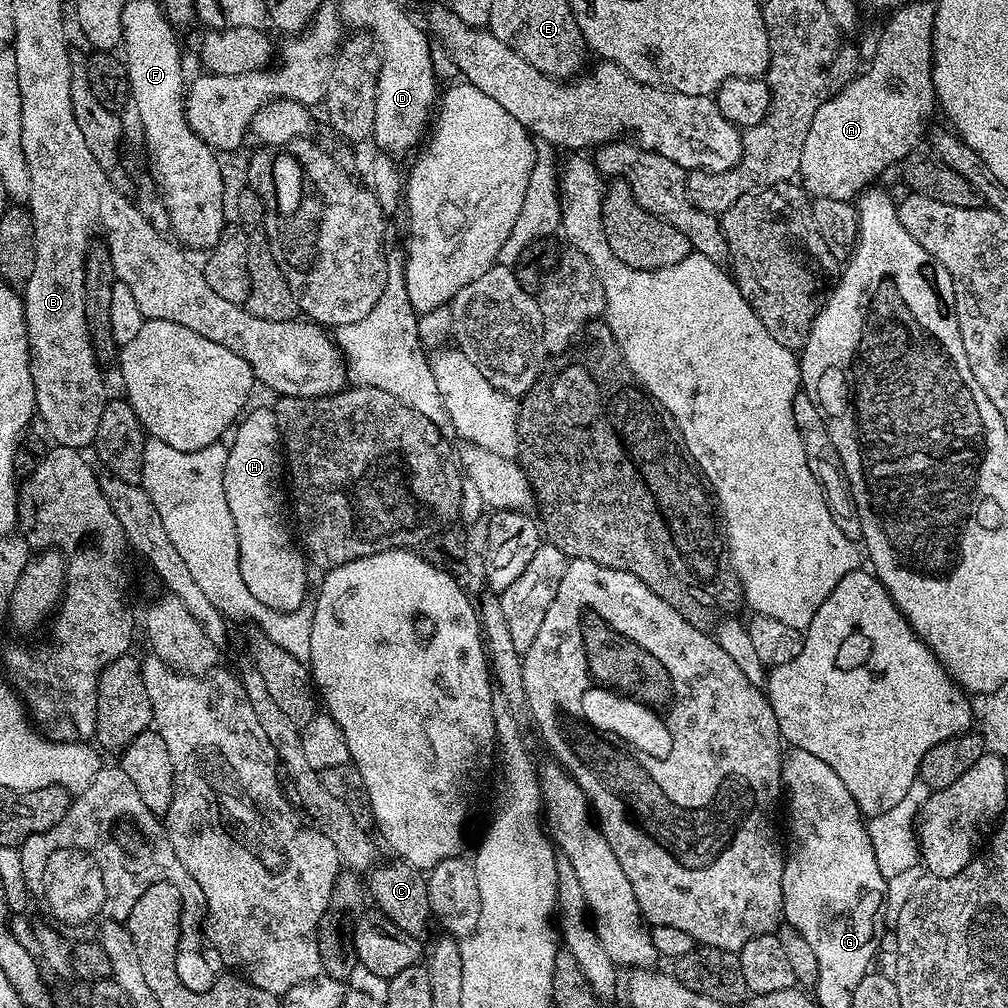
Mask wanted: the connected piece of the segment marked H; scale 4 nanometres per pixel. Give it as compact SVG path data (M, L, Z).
M271 407L254 408L243 413L234 428L234 442L227 445L224 471L226 506L230 506L236 527L242 582L246 582L250 594L267 608L281 614L296 614L301 611L304 595L308 592L309 565L294 539L293 529L292 532L288 529L289 513L288 516L284 513L286 468L282 463L275 411Z

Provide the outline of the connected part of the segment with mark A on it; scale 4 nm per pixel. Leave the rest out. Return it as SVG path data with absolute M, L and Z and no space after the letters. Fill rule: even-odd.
M909 2L901 6L884 28L876 52L871 53L872 65L865 67L853 81L836 95L829 95L818 106L806 146L802 146L802 162L798 173L809 197L855 201L873 183L875 176L899 165L911 152L921 147L920 139L929 131L932 111L938 108L932 77L932 35L936 5Z

